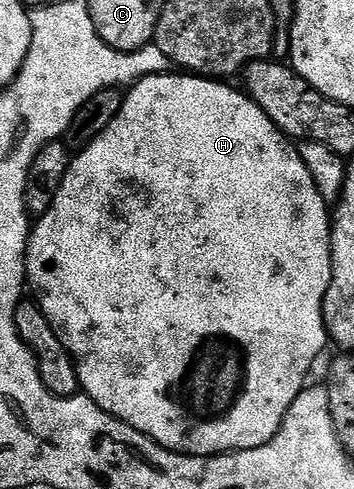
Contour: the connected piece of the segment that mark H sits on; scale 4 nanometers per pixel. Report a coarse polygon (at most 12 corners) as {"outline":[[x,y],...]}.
{"outline":[[149,75],[26,286],[82,394],[265,445],[329,336],[329,204],[242,90]]}

